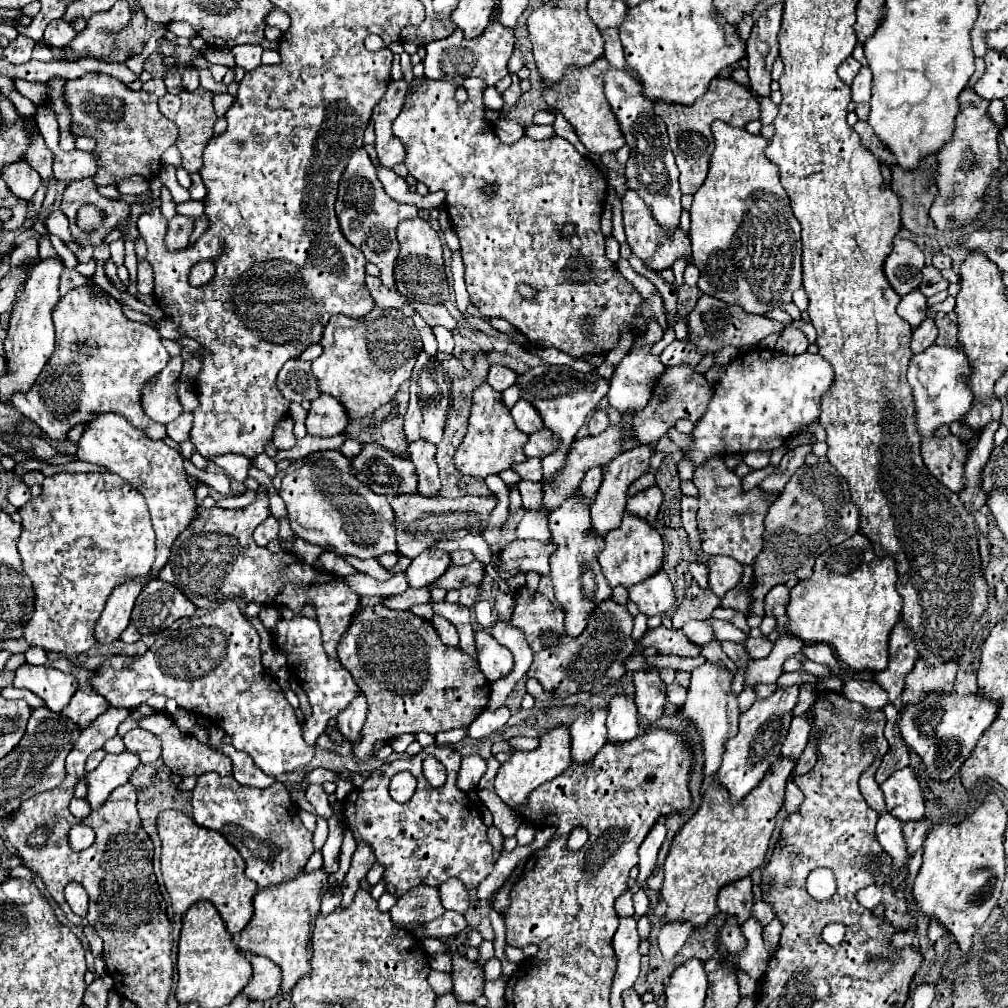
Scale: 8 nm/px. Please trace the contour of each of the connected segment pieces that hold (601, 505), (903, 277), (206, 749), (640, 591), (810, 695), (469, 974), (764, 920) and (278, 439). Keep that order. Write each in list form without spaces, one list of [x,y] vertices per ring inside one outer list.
[[[642,444],[642,446],[634,448],[634,450],[628,450],[628,452],[620,454],[620,456],[616,456],[616,460],[612,460],[612,464],[606,466],[604,482],[602,482],[602,486],[600,486],[598,494],[596,494],[596,502],[592,506],[592,528],[590,528],[592,536],[602,536],[604,538],[606,532],[620,526],[620,520],[622,520],[622,514],[624,514],[624,508],[626,508],[628,486],[648,470],[650,456],[652,456],[652,450]]]
[[[896,236],[894,250],[884,264],[884,272],[892,288],[900,296],[916,290],[922,280],[920,276],[922,268],[924,268],[924,252],[912,240]]]
[[[166,714],[148,716],[148,718],[140,720],[140,728],[146,728],[152,734],[156,734],[156,738],[160,738],[162,760],[174,774],[180,774],[182,778],[184,776],[200,776],[204,772],[218,772],[220,776],[232,776],[232,760],[228,756],[224,756],[222,752],[212,750],[210,746],[198,742],[190,734],[182,734],[170,716],[166,716]]]
[[[664,570],[654,574],[650,580],[644,580],[628,588],[628,594],[630,594],[630,600],[638,606],[638,610],[646,616],[666,614],[676,602],[672,584]]]
[[[802,684],[800,686],[800,694],[798,694],[798,706],[792,710],[794,716],[804,714],[816,700],[816,688],[812,684]]]
[[[452,952],[452,982],[454,982],[454,996],[460,1002],[474,1002],[484,992],[482,968],[470,962],[466,956]]]
[[[756,902],[752,916],[758,918],[762,926],[766,926],[766,924],[770,924],[770,920],[774,918],[774,910],[772,910],[772,906],[770,906],[768,902]]]
[[[286,416],[286,420],[282,420],[280,424],[276,424],[272,442],[276,444],[278,450],[290,450],[296,446],[296,436],[292,432],[292,426],[294,426],[294,422],[290,416]]]

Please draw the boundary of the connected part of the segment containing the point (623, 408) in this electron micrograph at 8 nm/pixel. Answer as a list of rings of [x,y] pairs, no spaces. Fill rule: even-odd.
[[[632,346],[630,352],[622,358],[618,364],[612,380],[610,380],[610,390],[608,390],[608,404],[616,408],[622,416],[636,416],[640,408],[648,404],[652,398],[652,384],[660,380],[662,372],[666,372],[666,366],[660,362],[658,354],[650,352],[652,346]]]

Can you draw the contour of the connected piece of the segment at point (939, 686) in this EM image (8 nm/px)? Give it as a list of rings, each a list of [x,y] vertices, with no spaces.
[[[916,660],[912,672],[906,676],[906,688],[902,692],[902,706],[918,704],[926,694],[948,694],[954,686],[958,670],[958,660],[938,664],[936,668],[926,666],[922,660]]]

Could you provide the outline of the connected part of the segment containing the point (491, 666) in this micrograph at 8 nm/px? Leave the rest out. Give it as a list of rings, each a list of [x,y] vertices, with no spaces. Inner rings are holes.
[[[475,635],[478,664],[488,680],[498,680],[512,670],[512,652],[491,635]]]

